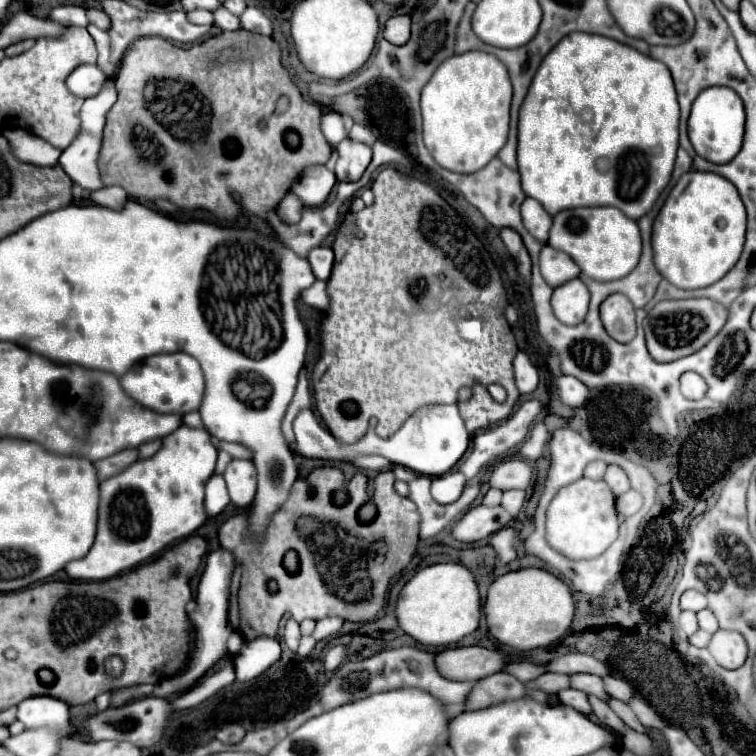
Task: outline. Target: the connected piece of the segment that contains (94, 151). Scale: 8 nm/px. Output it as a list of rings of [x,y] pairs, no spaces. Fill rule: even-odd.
[[[112,80],[106,84],[106,90],[102,90],[102,94],[84,100],[82,130],[80,130],[78,138],[72,142],[72,146],[68,146],[68,150],[62,152],[62,156],[60,156],[60,166],[73,183],[82,187],[99,187],[99,189],[104,187],[100,178],[100,170],[98,170],[98,152],[102,148],[102,130],[106,124],[106,114],[114,106],[114,102],[116,102],[116,90],[114,90]]]

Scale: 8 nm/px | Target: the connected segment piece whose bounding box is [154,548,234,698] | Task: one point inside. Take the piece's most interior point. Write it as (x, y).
(211, 627)

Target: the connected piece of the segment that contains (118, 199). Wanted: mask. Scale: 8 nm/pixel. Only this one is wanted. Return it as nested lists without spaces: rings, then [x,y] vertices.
[[[116,188],[116,192],[110,192],[110,196],[90,196],[94,204],[108,206],[108,208],[122,208],[124,202],[128,200],[128,194],[124,188]]]

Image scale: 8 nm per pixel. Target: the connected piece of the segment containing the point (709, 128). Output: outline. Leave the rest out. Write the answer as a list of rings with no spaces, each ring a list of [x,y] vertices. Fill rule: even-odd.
[[[712,86],[702,90],[692,104],[692,112],[688,118],[688,136],[698,156],[714,164],[726,164],[742,148],[744,122],[746,122],[746,112],[744,112],[742,98],[732,88]]]

